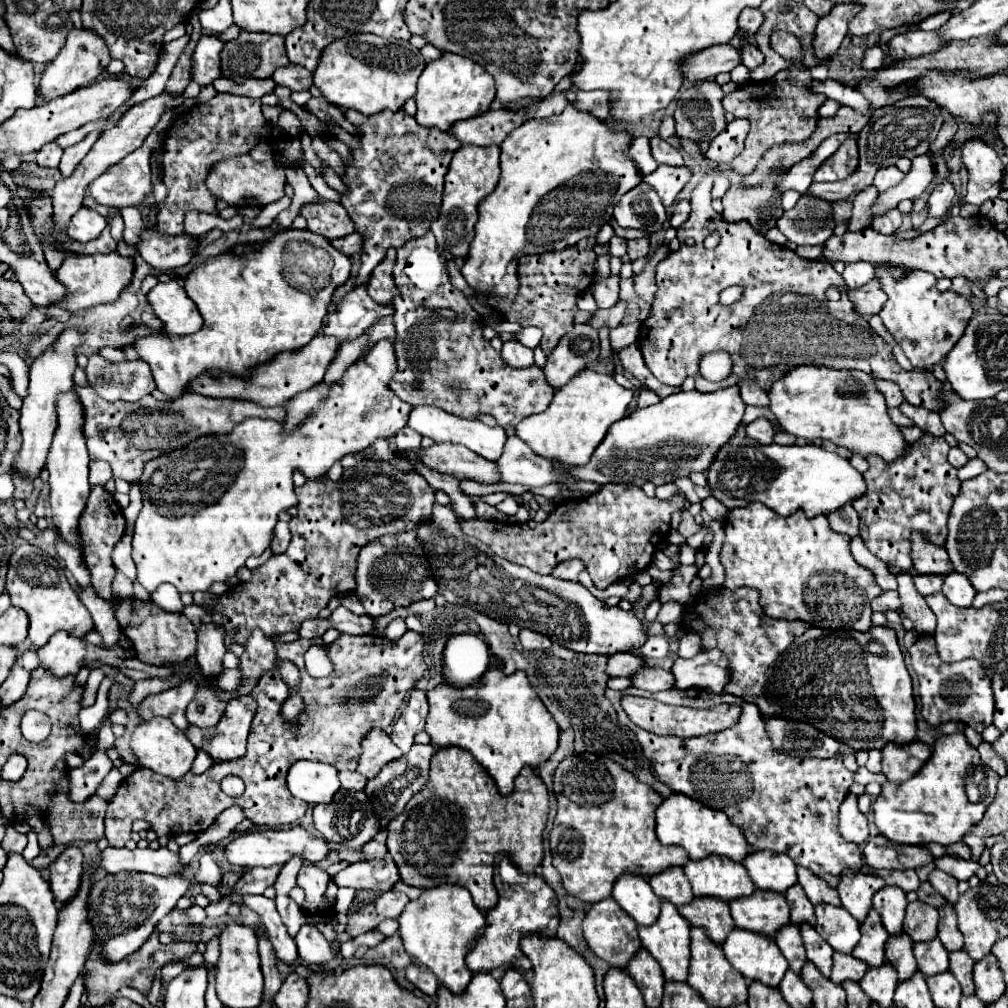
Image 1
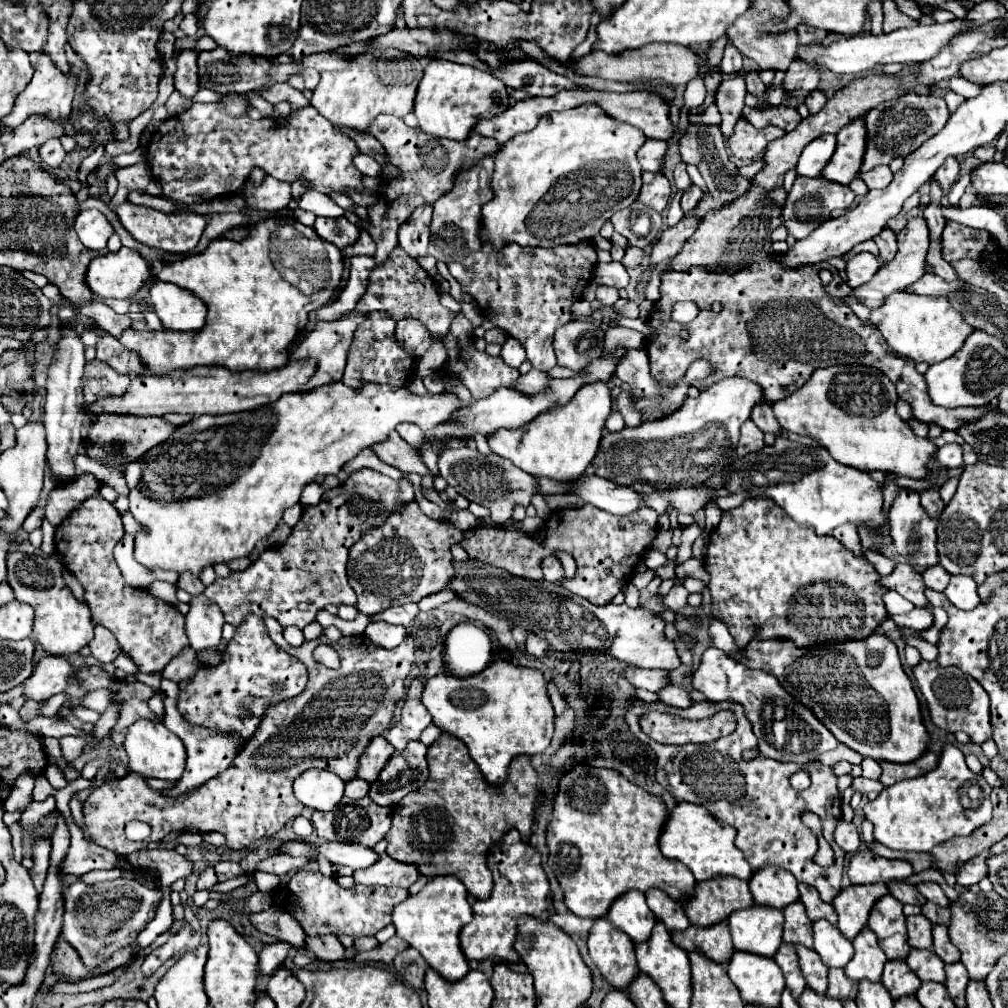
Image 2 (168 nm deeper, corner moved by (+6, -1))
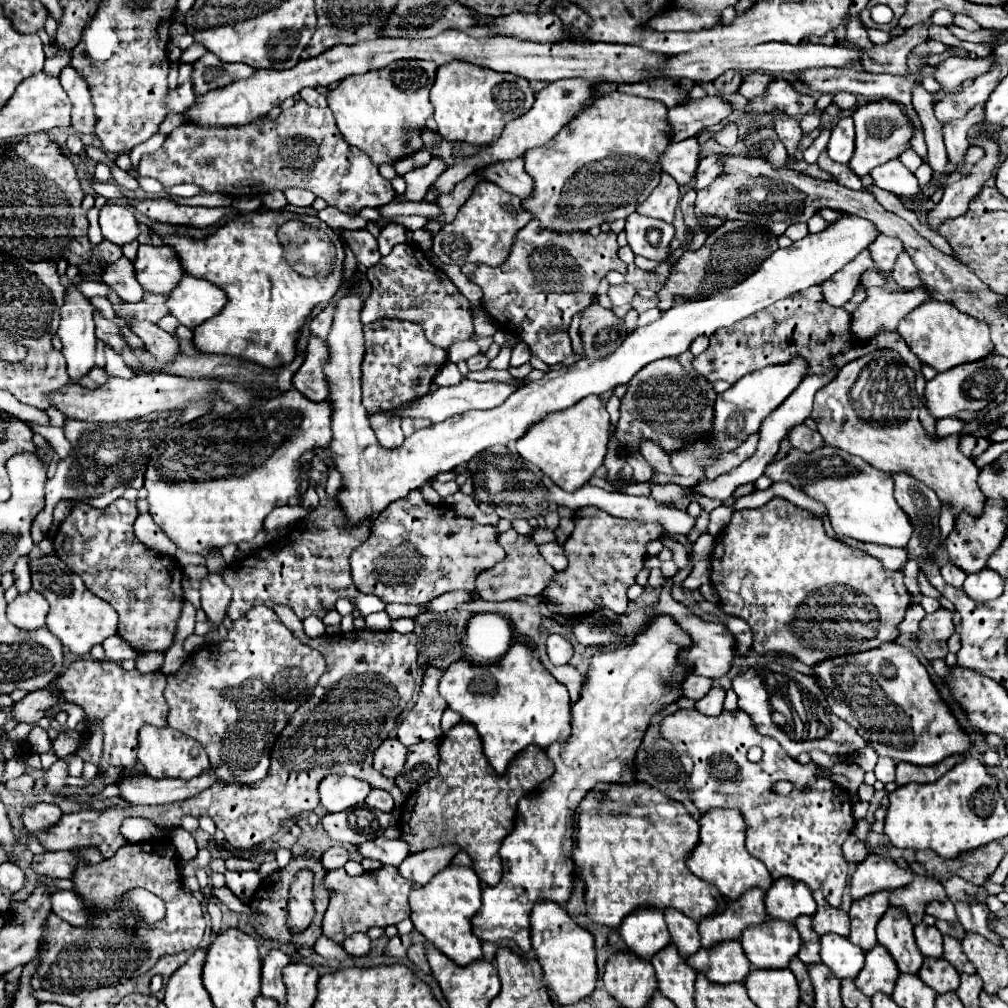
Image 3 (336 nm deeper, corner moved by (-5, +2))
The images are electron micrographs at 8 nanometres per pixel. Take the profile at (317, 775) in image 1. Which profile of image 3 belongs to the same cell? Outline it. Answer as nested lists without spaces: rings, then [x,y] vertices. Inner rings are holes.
[[[326,776],[320,782],[320,800],[328,812],[342,812],[366,800],[372,786],[366,780],[356,780],[350,776]]]

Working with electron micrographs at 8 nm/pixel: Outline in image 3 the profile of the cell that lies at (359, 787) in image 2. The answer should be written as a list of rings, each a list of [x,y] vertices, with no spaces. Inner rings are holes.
[[[374,788],[374,790],[370,792],[370,796],[366,798],[366,804],[368,804],[370,808],[382,810],[382,812],[392,812],[392,808],[394,808],[392,796],[390,796],[388,792],[384,792],[384,790],[378,790],[378,788]]]

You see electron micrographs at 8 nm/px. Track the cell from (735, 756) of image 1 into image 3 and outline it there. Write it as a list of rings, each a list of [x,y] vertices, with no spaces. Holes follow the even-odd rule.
[[[680,710],[678,714],[666,716],[662,722],[662,736],[666,740],[690,740],[692,742],[692,760],[694,760],[694,770],[690,774],[690,800],[694,806],[706,814],[712,808],[734,808],[744,816],[744,822],[748,826],[748,836],[746,836],[746,850],[762,860],[772,874],[774,880],[778,878],[792,878],[798,882],[804,882],[812,892],[820,890],[834,908],[840,906],[842,892],[846,888],[846,878],[848,878],[848,862],[842,858],[842,844],[850,836],[856,820],[852,816],[852,802],[850,794],[836,784],[818,778],[816,764],[800,764],[794,758],[790,758],[782,746],[768,736],[762,736],[756,732],[750,716],[746,716],[742,710],[736,712],[722,712],[720,716],[702,716],[698,710]],[[760,746],[764,750],[764,756],[758,764],[750,762],[746,758],[748,748]],[[778,780],[788,780],[794,784],[792,792],[788,796],[778,796],[770,792],[770,786],[776,784]],[[804,786],[810,786],[808,792],[802,792]]]

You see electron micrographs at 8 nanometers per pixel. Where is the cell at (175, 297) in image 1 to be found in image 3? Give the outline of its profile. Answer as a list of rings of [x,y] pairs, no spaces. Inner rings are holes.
[[[186,274],[180,280],[180,284],[170,292],[166,306],[182,326],[194,330],[208,318],[216,316],[226,302],[228,298],[226,292],[222,292],[222,288],[218,288],[208,280]]]

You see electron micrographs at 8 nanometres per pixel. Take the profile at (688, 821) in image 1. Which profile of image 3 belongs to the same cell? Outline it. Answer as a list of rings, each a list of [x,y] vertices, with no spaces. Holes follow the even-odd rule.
[[[720,808],[710,810],[700,818],[700,842],[688,860],[690,870],[698,878],[714,884],[728,900],[738,900],[750,888],[760,888],[766,892],[774,882],[766,866],[746,852],[744,838],[746,838],[746,824],[738,810],[720,810]]]

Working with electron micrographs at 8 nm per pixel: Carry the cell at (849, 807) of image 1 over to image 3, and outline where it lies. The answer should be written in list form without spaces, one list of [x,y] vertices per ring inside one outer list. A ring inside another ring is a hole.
[[[850,834],[848,840],[846,840],[844,846],[842,846],[842,854],[844,854],[846,862],[850,862],[850,864],[860,864],[860,862],[868,856],[868,848],[866,848],[864,842],[858,842],[854,834]]]

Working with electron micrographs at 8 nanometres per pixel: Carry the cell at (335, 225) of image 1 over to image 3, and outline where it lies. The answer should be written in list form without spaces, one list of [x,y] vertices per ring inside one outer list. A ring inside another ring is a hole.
[[[342,230],[340,234],[344,236],[346,244],[354,252],[354,256],[356,256],[360,266],[372,268],[372,264],[378,264],[378,260],[382,256],[378,252],[376,238],[368,230]]]

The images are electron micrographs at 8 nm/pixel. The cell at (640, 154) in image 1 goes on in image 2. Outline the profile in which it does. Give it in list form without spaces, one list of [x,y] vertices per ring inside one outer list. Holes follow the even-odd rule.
[[[647,139],[643,143],[643,147],[637,151],[637,159],[643,167],[643,171],[661,171],[661,159],[665,157],[665,149],[667,143],[665,141],[657,141],[657,139]]]

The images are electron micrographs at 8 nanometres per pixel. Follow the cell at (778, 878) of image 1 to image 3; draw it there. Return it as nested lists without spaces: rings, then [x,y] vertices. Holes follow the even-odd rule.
[[[782,878],[776,880],[766,892],[766,912],[774,920],[794,922],[798,916],[814,916],[816,902],[806,884],[796,884],[796,880]]]

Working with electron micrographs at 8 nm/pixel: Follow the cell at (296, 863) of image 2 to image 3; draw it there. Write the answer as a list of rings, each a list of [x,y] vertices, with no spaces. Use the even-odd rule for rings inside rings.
[[[334,846],[334,848],[330,848],[330,850],[326,850],[322,854],[322,864],[328,870],[342,868],[348,860],[350,860],[350,854],[348,854],[348,850],[344,846]]]

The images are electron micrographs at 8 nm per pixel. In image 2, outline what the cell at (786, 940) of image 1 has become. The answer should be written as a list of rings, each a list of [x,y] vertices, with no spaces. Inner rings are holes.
[[[783,943],[783,947],[779,947],[779,951],[775,953],[775,961],[777,961],[777,965],[783,971],[785,981],[787,981],[787,987],[791,989],[793,997],[799,999],[799,995],[805,989],[805,977],[801,973],[799,957],[795,953],[795,947],[791,947],[791,943]]]

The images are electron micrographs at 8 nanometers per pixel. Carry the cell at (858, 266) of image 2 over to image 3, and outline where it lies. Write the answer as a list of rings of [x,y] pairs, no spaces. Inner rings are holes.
[[[878,234],[878,238],[874,240],[874,244],[870,244],[868,250],[872,252],[872,258],[874,258],[876,266],[882,272],[890,272],[894,262],[896,262],[896,256],[900,256],[904,252],[904,244],[898,238]]]

